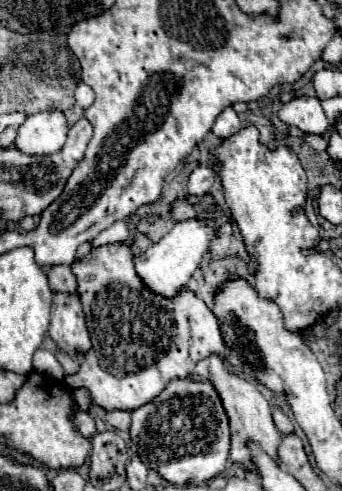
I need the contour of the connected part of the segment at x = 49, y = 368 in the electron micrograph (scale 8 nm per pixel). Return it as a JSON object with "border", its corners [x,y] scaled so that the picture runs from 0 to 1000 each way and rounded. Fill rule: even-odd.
{"border":[[[105,713],[99,717],[99,729],[94,729],[94,741],[99,741],[99,754],[129,758],[129,762],[164,770],[164,774],[181,774],[187,770],[187,758],[181,758],[175,737],[140,713]]]}

